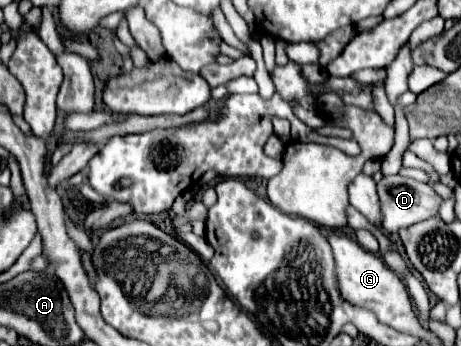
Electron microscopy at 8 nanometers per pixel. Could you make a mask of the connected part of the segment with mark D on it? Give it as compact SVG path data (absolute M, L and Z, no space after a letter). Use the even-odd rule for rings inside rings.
M384 176L378 184L382 228L386 232L398 232L400 228L412 226L438 214L442 198L430 190L430 184L422 184L412 178Z

